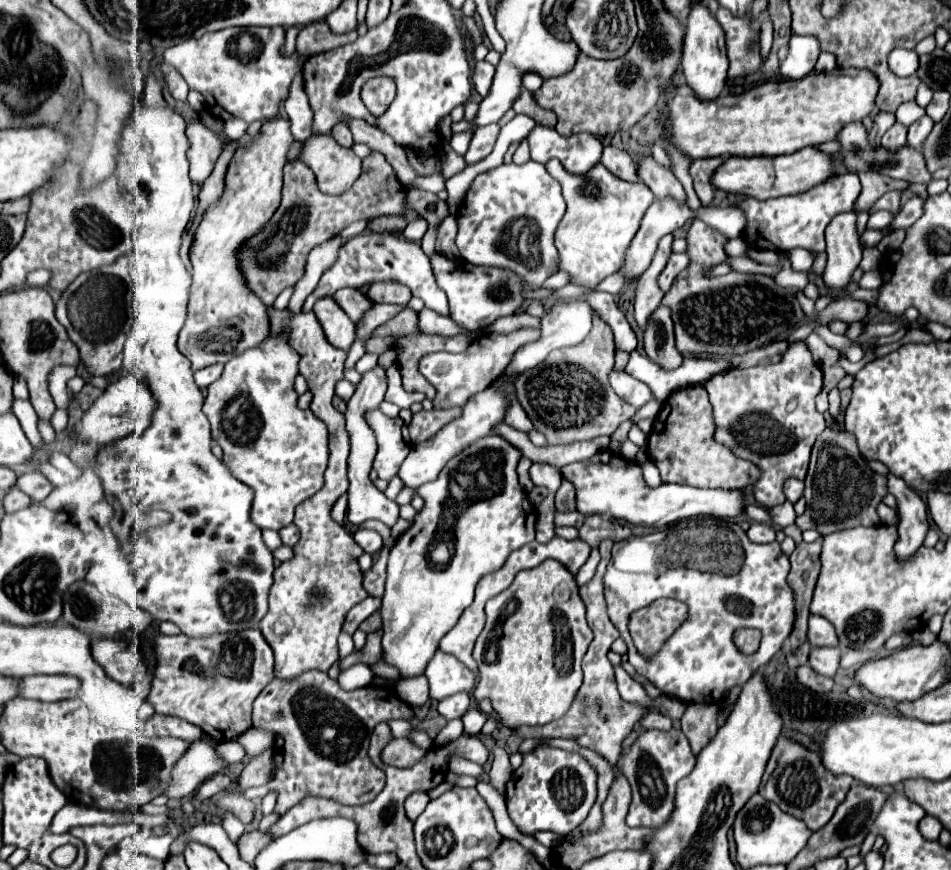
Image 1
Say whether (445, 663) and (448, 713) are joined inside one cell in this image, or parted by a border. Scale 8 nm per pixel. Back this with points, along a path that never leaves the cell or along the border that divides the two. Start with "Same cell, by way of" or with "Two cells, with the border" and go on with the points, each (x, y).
Two cells, with the border (436, 703), (440, 700), (443, 700), (445, 697), (453, 696), (458, 692), (464, 691), (471, 693)

